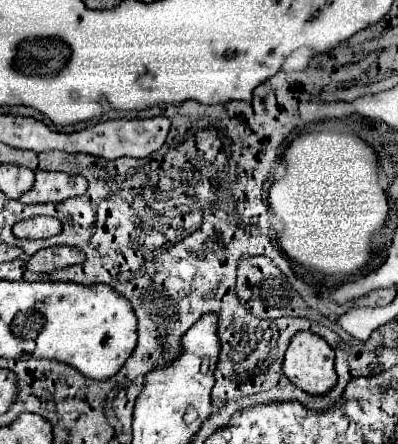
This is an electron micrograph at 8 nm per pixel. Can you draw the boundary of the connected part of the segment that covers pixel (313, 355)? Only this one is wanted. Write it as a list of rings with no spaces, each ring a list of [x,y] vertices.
[[[298,333],[284,357],[284,375],[308,395],[324,395],[334,389],[334,349],[314,333]]]

